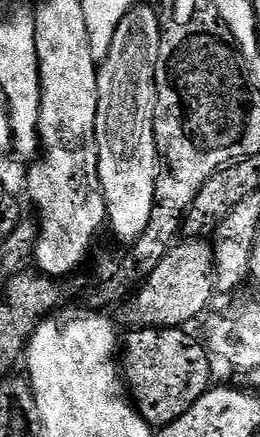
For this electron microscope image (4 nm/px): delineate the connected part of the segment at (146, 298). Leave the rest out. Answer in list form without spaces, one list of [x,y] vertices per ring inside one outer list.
[[[204,239],[181,240],[172,245],[168,254],[159,262],[155,270],[144,281],[145,288],[138,294],[127,318],[134,325],[146,327],[180,328],[203,313],[212,296],[215,296],[215,281],[213,278],[213,249]]]

